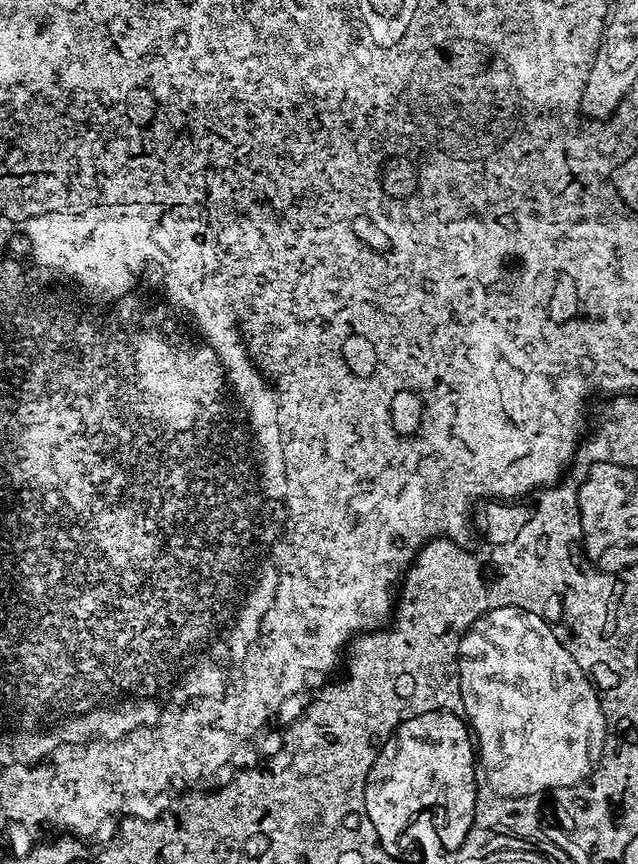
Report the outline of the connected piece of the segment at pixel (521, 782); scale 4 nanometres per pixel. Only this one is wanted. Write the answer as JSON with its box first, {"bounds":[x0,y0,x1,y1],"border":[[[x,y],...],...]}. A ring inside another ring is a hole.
{"bounds":[430,612,606,800],"border":[[[492,612],[492,616],[488,616],[488,620],[480,620],[480,624],[472,624],[472,632],[468,632],[468,636],[464,636],[464,640],[458,640],[457,649],[453,652],[453,665],[458,670],[456,685],[460,707],[430,710],[431,712],[462,714],[462,722],[470,724],[470,730],[476,732],[476,740],[480,740],[480,752],[476,752],[476,756],[472,756],[472,760],[476,760],[476,764],[472,764],[472,769],[484,768],[482,775],[488,776],[490,790],[494,790],[494,794],[498,794],[502,798],[511,800],[527,798],[539,792],[563,788],[574,782],[586,780],[589,771],[594,770],[594,766],[601,763],[598,754],[602,751],[606,734],[602,708],[596,708],[598,700],[592,700],[592,692],[588,692],[588,684],[584,684],[584,676],[580,676],[580,672],[576,672],[576,664],[572,664],[572,660],[568,660],[568,652],[564,652],[564,648],[560,648],[560,644],[556,644],[556,640],[552,640],[552,632],[548,632],[548,628],[544,628],[544,624],[540,624],[540,620],[536,620],[537,617],[524,616],[524,612]]]}

